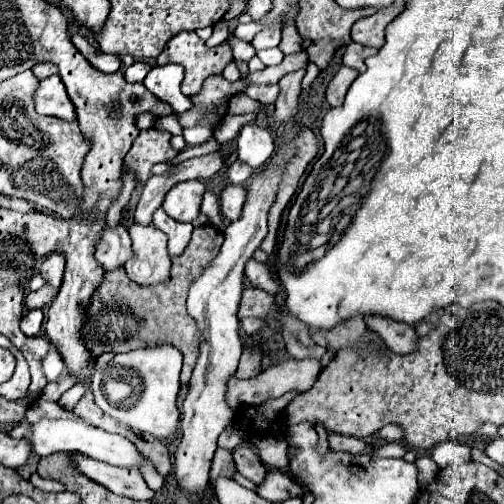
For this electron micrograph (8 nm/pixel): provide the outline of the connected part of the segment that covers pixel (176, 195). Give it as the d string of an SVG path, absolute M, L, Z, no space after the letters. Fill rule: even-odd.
M199 181L177 183L165 197L163 209L177 221L193 221L201 211L205 185Z

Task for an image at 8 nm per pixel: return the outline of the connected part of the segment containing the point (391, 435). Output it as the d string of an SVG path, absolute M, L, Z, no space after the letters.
M397 424L386 425L377 432L378 438L383 441L387 441L388 443L399 441L402 439L403 434L403 429Z

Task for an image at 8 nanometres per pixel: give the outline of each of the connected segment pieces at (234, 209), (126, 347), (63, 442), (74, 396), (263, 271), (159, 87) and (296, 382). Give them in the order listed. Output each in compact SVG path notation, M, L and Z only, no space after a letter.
M227 185L219 193L221 213L229 222L234 222L241 217L245 195L247 195L247 189L243 185Z
M213 225L195 227L191 233L191 241L181 253L181 257L171 259L173 265L169 277L149 287L141 287L129 281L129 277L121 267L105 271L105 277L97 293L93 293L93 301L89 303L89 309L85 313L85 325L81 329L81 337L85 337L85 347L89 349L91 357L97 357L105 351L127 353L149 345L173 345L183 353L181 385L185 387L199 353L199 329L185 309L187 287L205 269L205 265L209 265L209 261L219 253L221 243L223 243L223 233Z
M41 419L41 421L33 423L31 429L23 437L33 445L33 451L39 457L47 457L47 455L57 453L57 451L67 451L67 453L77 451L77 453L83 453L87 457L93 457L93 459L99 459L99 461L105 461L105 463L111 463L111 465L137 467L143 473L145 483L149 485L149 489L159 491L163 487L161 475L153 469L153 465L149 461L143 461L143 457L137 455L139 451L133 447L131 441L127 441L121 435L107 433L107 431L97 429L97 427L91 427L91 425L83 423L83 421L75 421L75 419Z
M79 381L77 385L73 385L69 391L63 393L63 397L59 399L59 405L63 405L65 409L67 409L67 407L75 407L75 401L89 389L89 383L91 383L91 381L87 381L87 383Z
M253 259L247 261L247 267L245 267L245 277L249 279L249 283L253 287L259 287L259 289L265 289L269 295L275 295L279 291L279 283L277 279L269 273L269 269Z
M169 63L163 67L155 65L143 83L155 97L169 103L175 115L179 115L191 109L191 99L185 97L179 89L181 81L183 81L183 67L177 63Z
M285 359L285 361L277 363L277 365L267 367L265 371L261 371L253 379L241 381L237 377L231 377L229 379L229 387L227 387L227 403L237 411L241 405L259 405L259 403L263 403L267 399L277 399L277 397L285 395L287 391L303 393L303 391L313 387L313 383L317 381L319 373L321 373L321 361L319 359L303 359L303 361Z

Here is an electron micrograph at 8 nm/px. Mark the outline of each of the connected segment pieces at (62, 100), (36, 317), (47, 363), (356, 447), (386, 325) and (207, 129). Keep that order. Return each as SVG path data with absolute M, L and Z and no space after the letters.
M57 75L39 81L39 89L33 93L33 103L41 115L53 115L65 121L75 119L75 107L65 91L63 81Z
M39 309L29 311L29 313L21 319L21 331L23 331L25 335L29 335L29 337L39 335L41 325L43 325L43 311L39 311Z
M55 345L45 355L45 361L41 363L41 367L43 367L43 373L45 373L47 381L55 381L61 375L61 371L65 369L65 363L61 361L61 353L57 353L57 347Z
M328 433L328 441L331 449L335 451L344 451L354 455L360 455L369 450L366 442L356 437Z
M365 315L363 317L367 327L375 333L379 333L379 337L387 343L389 349L393 349L395 353L411 353L417 347L417 333L411 325L381 317L381 315Z
M207 121L207 123L201 123L201 125L195 125L195 127L185 129L185 131L183 131L183 137L185 137L187 145L189 145L189 147L191 147L191 145L203 145L205 141L209 141L209 139L213 137L213 133L215 133L215 125L217 125L217 123Z

